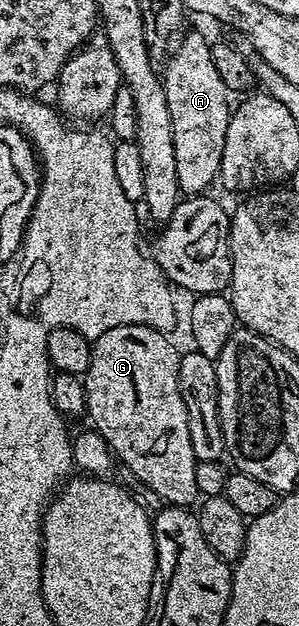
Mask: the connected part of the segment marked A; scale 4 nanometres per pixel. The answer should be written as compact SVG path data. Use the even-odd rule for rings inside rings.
M189 31L181 39L176 51L168 57L162 70L166 106L170 110L170 126L174 126L174 162L178 162L178 186L184 196L199 196L207 193L213 183L217 183L222 166L222 150L226 146L226 130L230 115L228 99L230 93L214 66L212 44L200 32Z

